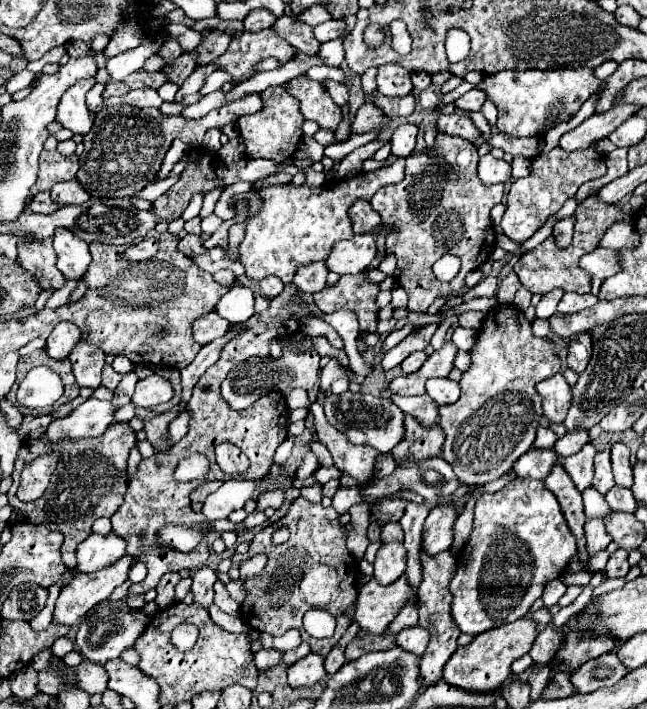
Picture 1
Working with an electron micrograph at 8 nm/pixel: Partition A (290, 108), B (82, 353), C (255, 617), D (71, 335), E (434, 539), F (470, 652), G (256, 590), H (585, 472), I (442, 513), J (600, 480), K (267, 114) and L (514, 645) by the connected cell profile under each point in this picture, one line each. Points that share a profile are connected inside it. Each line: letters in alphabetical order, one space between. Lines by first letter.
A K
B
C G
D
E I
F L
H
J

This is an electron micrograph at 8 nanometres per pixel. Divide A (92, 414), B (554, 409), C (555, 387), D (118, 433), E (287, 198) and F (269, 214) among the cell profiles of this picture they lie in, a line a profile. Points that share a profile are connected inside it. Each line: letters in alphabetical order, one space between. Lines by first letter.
A
B C
D
E F

